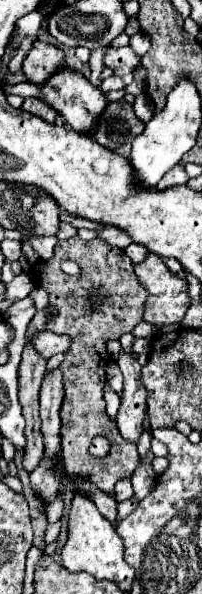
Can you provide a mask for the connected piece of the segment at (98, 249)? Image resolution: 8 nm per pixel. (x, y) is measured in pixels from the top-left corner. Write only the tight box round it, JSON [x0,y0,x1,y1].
[33,236,147,496]

